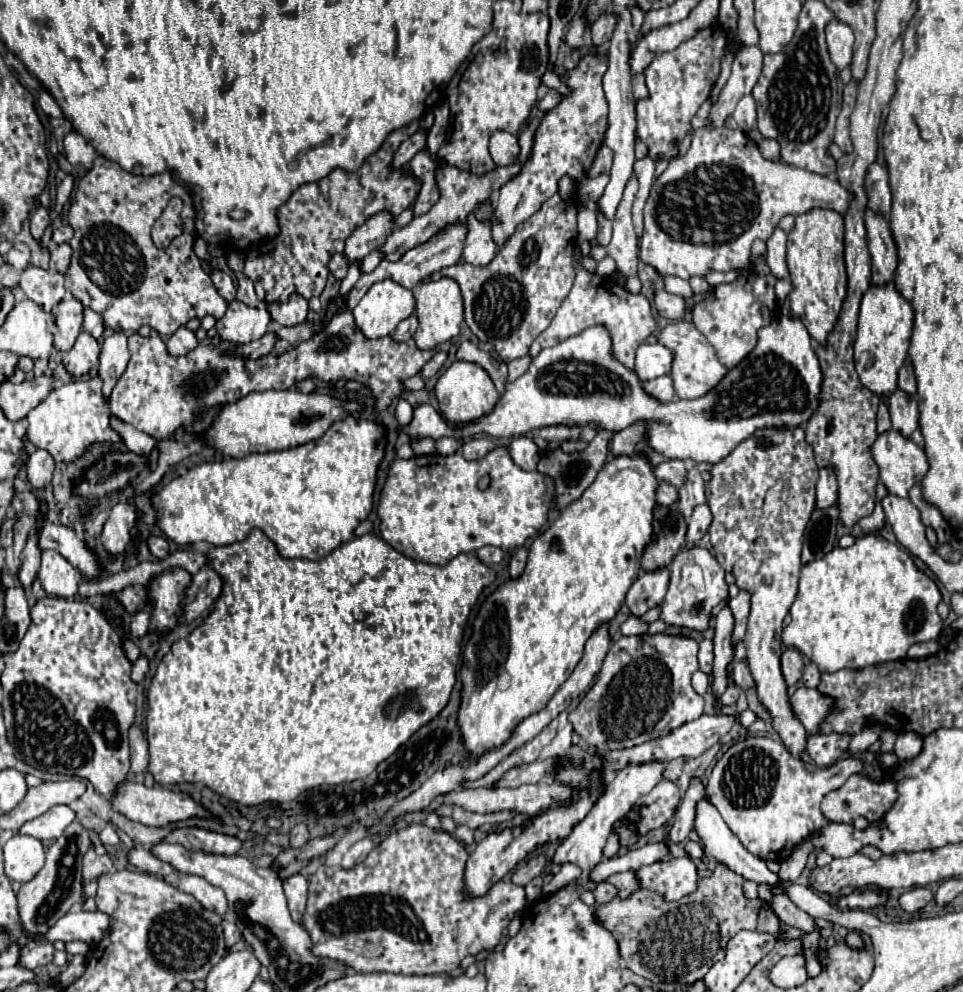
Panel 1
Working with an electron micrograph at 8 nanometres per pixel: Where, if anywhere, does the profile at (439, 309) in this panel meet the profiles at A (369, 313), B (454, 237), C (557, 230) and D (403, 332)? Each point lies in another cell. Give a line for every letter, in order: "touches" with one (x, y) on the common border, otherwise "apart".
A: touches (414, 299)
B: touches (420, 284)
C: touches (460, 291)
D: touches (418, 323)

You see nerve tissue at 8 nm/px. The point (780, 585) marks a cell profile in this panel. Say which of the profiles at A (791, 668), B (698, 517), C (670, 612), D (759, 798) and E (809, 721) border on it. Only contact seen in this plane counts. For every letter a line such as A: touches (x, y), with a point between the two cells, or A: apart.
A: touches (780, 667)
B: touches (711, 516)
C: touches (716, 559)
D: touches (787, 748)
E: touches (797, 718)

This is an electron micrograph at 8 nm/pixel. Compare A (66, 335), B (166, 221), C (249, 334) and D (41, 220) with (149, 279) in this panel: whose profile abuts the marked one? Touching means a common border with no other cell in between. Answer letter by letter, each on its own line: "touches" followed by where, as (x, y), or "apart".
A: touches (76, 298)
B: touches (157, 219)
C: touches (225, 311)
D: apart

